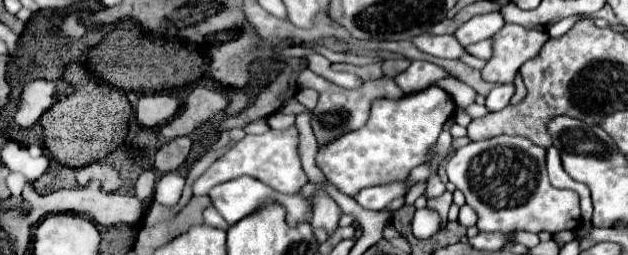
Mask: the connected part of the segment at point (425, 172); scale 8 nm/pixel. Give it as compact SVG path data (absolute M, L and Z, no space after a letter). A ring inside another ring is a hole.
M420 164L418 168L414 168L414 170L408 174L406 184L408 184L408 186L412 186L412 184L416 184L416 182L426 182L430 174L432 174L432 170L430 170L426 164Z

